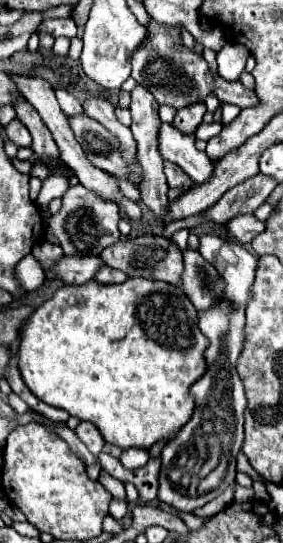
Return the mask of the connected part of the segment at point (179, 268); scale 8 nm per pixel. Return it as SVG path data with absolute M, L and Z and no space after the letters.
M139 236L129 238L127 242L117 242L109 248L105 248L99 256L107 266L123 270L127 276L141 276L149 280L161 280L167 284L179 284L183 274L183 254L181 250L163 236Z

